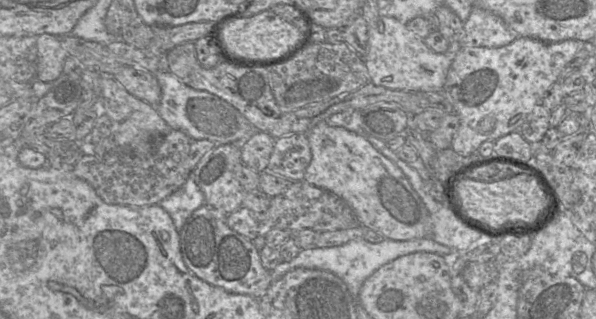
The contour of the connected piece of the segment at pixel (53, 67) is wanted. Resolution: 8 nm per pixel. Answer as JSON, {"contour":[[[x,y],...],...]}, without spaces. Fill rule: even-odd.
{"contour":[[[41,34],[36,37],[36,42],[38,51],[37,79],[51,83],[63,73],[68,53],[57,36]]]}

